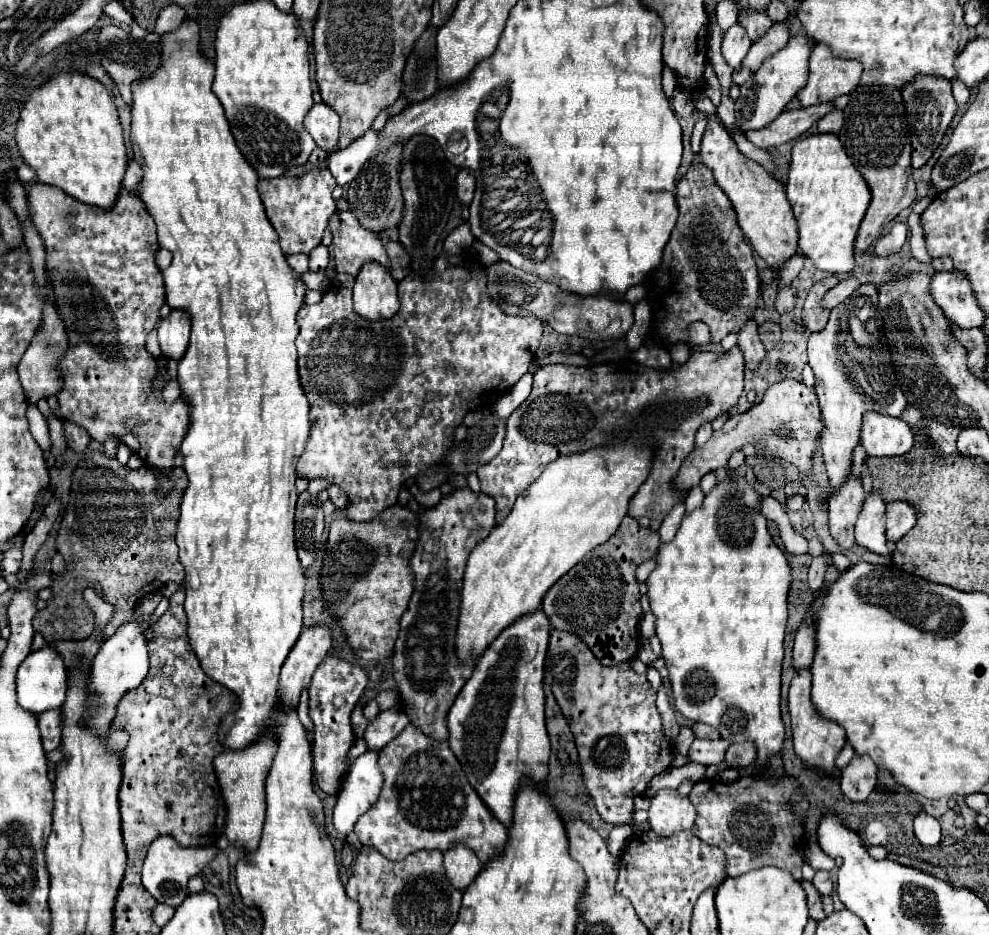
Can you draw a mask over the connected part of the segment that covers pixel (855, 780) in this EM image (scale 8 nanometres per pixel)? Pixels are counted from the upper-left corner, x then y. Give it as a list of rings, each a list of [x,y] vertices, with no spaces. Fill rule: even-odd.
[[[854,757],[846,769],[842,769],[840,787],[850,801],[866,801],[876,789],[878,769],[870,757]]]

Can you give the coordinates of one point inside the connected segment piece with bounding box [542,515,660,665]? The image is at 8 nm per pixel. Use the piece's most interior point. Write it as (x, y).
(599, 600)

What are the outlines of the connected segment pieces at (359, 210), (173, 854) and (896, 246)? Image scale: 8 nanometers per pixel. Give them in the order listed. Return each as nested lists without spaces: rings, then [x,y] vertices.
[[[394,147],[386,153],[380,153],[378,157],[370,159],[362,173],[348,185],[346,201],[350,205],[350,211],[356,215],[360,225],[372,233],[382,233],[390,227],[398,227],[402,223],[404,215],[404,199],[398,185],[398,157],[402,153],[402,147]]]
[[[160,835],[148,847],[148,855],[142,867],[142,885],[150,891],[150,895],[158,903],[176,907],[188,895],[188,887],[186,887],[188,879],[202,873],[216,859],[218,853],[220,853],[218,847],[182,847],[170,835]]]
[[[904,223],[892,225],[890,231],[878,239],[874,253],[876,253],[878,257],[888,257],[888,255],[900,251],[900,247],[902,247],[904,241],[906,241],[906,233],[908,233],[908,227],[906,227]]]

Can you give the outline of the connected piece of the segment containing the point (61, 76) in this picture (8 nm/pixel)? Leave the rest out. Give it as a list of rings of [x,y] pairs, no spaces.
[[[64,71],[50,77],[28,95],[16,123],[16,143],[22,159],[36,171],[38,181],[54,185],[66,191],[70,197],[94,207],[106,209],[114,203],[114,197],[118,195],[118,185],[122,185],[128,159],[116,105],[100,81],[80,71]]]

